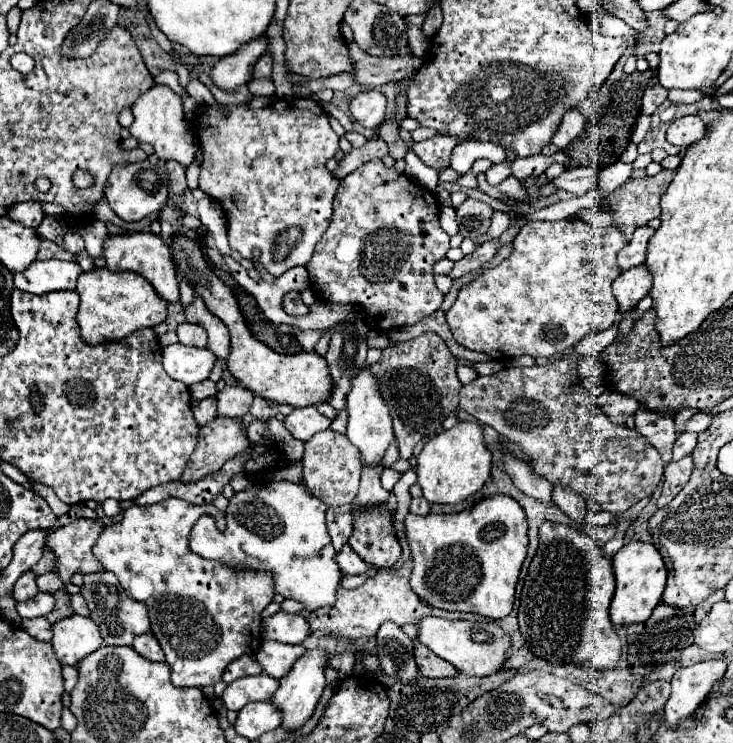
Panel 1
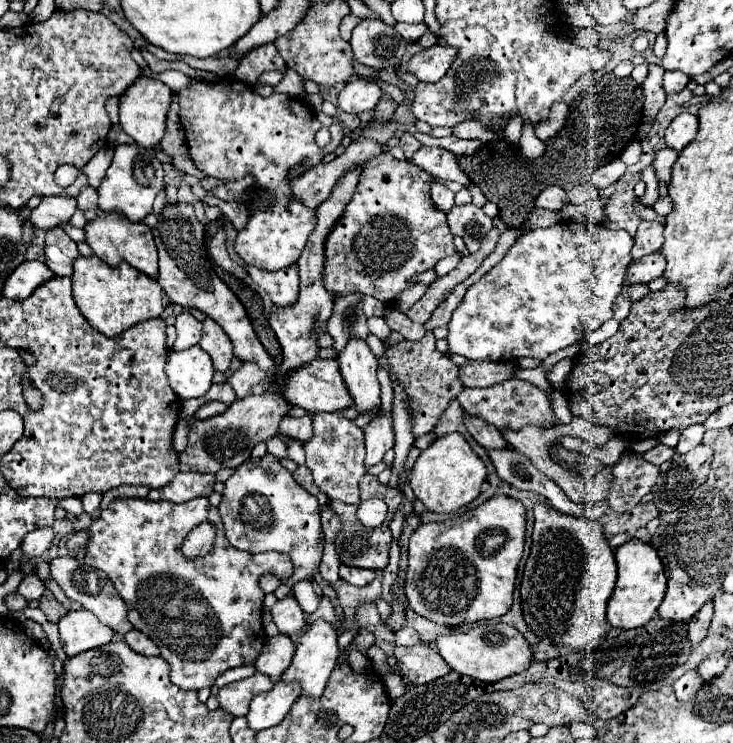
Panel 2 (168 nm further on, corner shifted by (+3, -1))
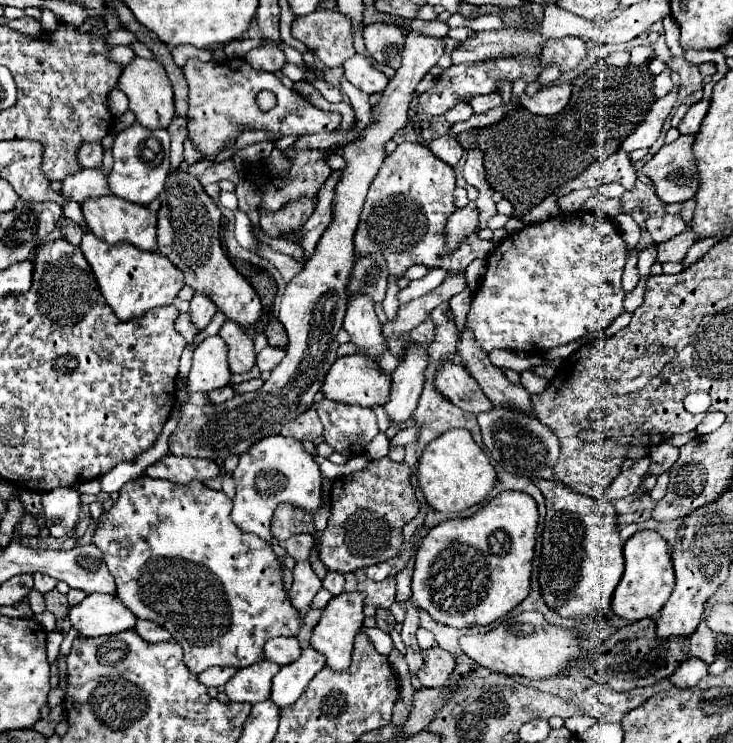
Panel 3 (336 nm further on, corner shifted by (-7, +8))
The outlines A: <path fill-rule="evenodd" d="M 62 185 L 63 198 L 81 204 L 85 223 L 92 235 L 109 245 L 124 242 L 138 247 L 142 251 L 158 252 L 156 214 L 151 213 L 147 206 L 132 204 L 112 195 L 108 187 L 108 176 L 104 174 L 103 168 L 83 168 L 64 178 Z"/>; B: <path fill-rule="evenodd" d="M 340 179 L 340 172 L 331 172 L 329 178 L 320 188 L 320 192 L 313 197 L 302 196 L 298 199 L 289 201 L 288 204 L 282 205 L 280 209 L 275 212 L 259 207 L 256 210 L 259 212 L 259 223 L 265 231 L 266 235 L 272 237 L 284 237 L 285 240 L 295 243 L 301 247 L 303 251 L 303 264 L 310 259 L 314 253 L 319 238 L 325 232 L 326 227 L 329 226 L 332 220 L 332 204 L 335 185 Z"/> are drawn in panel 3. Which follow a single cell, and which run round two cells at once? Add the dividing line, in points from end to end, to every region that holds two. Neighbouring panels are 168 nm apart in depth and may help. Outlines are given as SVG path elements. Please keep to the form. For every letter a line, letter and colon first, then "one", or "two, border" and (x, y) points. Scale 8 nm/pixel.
A: two, border (110, 194), (89, 198), (80, 203)
B: two, border (318, 194), (314, 210), (301, 227), (297, 231), (289, 231), (282, 236)

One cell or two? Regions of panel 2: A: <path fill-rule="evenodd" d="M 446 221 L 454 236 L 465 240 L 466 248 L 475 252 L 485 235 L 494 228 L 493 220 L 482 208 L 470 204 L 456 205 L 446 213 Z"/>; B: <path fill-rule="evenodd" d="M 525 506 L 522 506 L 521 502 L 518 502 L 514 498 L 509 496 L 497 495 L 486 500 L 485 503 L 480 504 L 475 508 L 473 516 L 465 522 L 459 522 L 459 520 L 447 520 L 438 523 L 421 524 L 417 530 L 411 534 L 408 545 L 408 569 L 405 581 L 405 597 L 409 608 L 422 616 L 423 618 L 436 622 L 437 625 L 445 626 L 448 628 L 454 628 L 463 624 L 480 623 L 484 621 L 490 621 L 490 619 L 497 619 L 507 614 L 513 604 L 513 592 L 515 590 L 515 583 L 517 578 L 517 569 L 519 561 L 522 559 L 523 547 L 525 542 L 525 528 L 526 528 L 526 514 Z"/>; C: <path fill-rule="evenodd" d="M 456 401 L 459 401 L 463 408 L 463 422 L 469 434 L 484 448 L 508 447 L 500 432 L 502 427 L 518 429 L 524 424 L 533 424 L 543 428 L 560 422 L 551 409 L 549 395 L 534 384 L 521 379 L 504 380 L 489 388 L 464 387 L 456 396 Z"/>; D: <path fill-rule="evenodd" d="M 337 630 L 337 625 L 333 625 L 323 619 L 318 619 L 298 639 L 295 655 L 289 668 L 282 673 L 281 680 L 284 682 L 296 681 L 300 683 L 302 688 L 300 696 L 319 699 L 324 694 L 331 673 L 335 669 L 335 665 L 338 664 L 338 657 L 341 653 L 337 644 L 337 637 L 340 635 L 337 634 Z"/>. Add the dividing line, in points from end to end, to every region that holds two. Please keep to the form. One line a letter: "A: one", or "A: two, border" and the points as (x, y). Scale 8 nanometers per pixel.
A: one
B: one
C: two, border (464, 413), (468, 412), (478, 415), (499, 429)
D: one

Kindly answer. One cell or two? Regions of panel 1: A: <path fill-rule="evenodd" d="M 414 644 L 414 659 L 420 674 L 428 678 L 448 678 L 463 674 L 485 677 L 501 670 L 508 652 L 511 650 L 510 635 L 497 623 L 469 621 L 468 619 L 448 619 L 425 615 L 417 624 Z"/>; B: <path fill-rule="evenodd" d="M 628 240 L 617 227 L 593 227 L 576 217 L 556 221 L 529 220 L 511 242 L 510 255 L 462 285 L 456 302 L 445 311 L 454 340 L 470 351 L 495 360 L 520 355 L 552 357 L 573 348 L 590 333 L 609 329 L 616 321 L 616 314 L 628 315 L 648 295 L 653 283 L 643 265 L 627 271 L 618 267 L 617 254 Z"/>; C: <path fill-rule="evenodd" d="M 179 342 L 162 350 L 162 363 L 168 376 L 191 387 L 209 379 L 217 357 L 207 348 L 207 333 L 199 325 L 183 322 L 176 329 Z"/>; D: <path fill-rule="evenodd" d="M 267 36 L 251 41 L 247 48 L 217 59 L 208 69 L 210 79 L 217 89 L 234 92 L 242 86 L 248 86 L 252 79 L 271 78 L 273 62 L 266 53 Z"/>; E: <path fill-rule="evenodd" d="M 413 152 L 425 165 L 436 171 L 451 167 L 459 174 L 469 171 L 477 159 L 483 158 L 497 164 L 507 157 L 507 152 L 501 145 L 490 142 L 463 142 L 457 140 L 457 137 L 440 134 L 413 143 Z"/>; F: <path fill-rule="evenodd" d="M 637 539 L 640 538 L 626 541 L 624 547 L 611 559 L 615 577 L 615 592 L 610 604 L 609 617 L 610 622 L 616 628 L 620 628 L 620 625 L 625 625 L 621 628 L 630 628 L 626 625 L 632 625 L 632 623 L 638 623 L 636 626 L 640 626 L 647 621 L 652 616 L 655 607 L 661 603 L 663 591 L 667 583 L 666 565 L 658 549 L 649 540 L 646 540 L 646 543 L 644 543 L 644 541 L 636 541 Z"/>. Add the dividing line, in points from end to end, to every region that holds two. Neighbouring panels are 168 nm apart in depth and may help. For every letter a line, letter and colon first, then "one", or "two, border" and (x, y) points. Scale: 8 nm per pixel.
A: two, border (416, 641), (424, 644), (440, 657), (447, 660), (459, 673)
B: two, border (621, 271), (610, 286), (619, 312)
C: two, border (178, 342), (192, 346), (206, 348)
D: two, border (265, 52), (253, 65), (253, 78)
E: two, border (462, 141), (452, 149), (448, 157), (449, 166)
F: one

